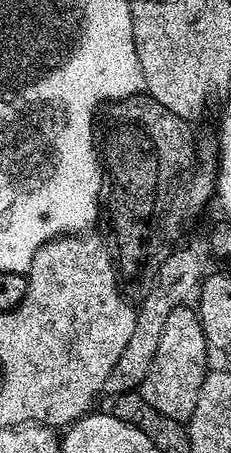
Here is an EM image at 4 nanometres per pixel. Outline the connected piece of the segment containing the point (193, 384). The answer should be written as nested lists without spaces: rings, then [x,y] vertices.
[[[183,304],[170,312],[166,324],[163,325],[162,338],[158,343],[154,360],[138,389],[146,404],[158,408],[162,416],[170,416],[170,420],[178,420],[185,424],[190,420],[190,416],[194,416],[202,380],[210,369],[208,363],[210,347],[200,323],[200,316],[193,307],[191,310],[189,306]]]

